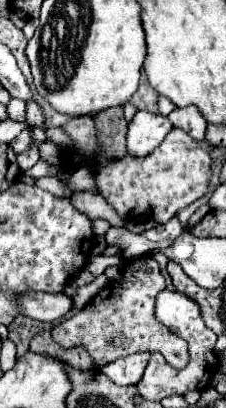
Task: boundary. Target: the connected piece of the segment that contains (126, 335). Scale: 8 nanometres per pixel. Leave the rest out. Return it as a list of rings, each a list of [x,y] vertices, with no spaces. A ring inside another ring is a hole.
[[[149,256],[135,258],[121,270],[119,284],[109,282],[97,296],[91,298],[89,304],[85,304],[83,310],[57,324],[51,330],[51,336],[65,348],[79,344],[85,346],[97,366],[133,352],[161,352],[173,368],[185,368],[189,362],[187,342],[173,334],[167,326],[161,326],[155,318],[155,296],[161,290],[165,290],[165,278],[161,276],[157,262]]]

